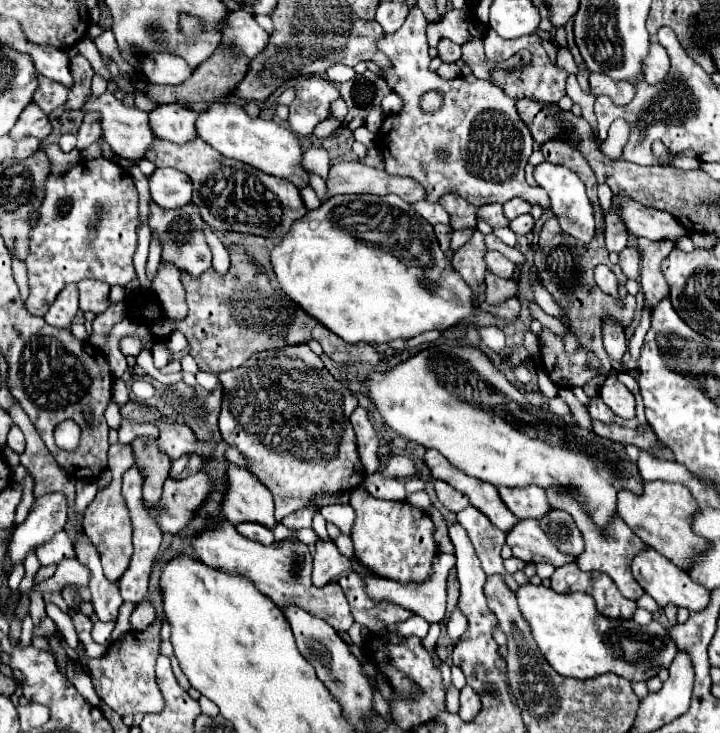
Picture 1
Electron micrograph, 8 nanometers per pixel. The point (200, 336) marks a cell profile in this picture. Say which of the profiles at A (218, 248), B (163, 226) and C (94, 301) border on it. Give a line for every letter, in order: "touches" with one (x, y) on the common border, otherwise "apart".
A: touches (226, 271)
B: touches (198, 275)
C: apart

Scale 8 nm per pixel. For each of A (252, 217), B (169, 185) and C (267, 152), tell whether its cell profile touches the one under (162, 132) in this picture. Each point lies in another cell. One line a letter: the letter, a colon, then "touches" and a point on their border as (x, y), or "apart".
A: touches (174, 141)
B: apart
C: touches (194, 125)

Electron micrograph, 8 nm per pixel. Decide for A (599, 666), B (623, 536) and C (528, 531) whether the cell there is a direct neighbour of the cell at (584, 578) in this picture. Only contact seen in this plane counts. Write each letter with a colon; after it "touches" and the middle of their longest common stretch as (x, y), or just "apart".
A: touches (594, 603)
B: touches (609, 577)
C: touches (565, 563)

